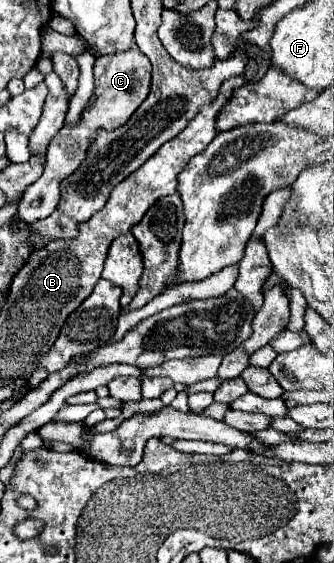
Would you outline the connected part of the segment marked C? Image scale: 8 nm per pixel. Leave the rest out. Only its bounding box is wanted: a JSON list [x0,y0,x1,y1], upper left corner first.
[17,49,151,221]

